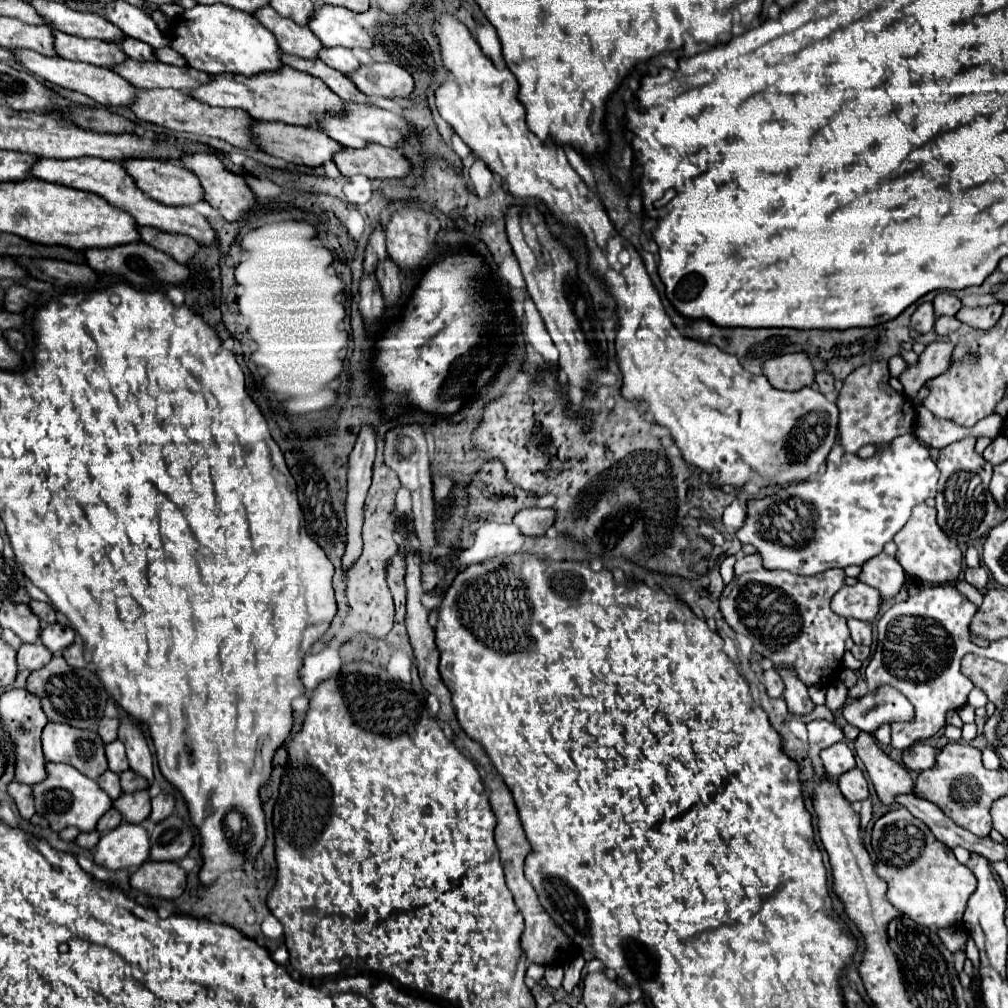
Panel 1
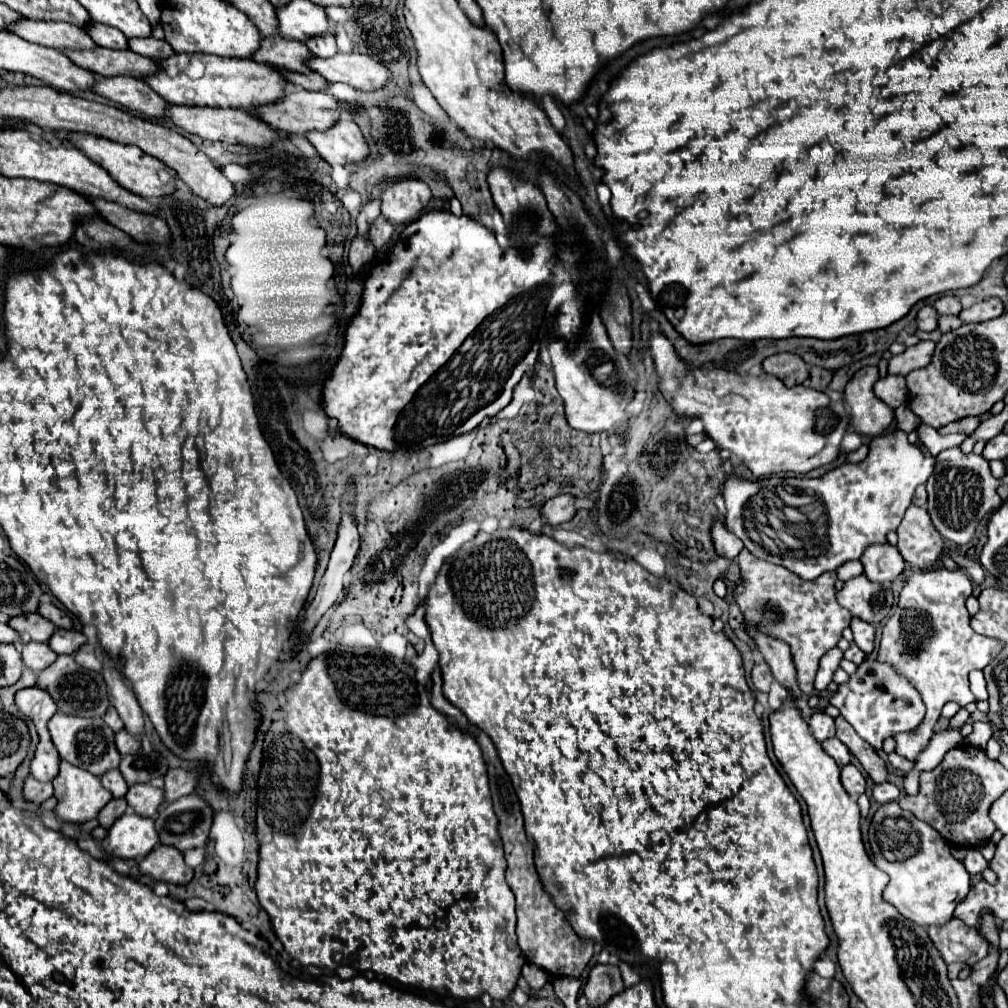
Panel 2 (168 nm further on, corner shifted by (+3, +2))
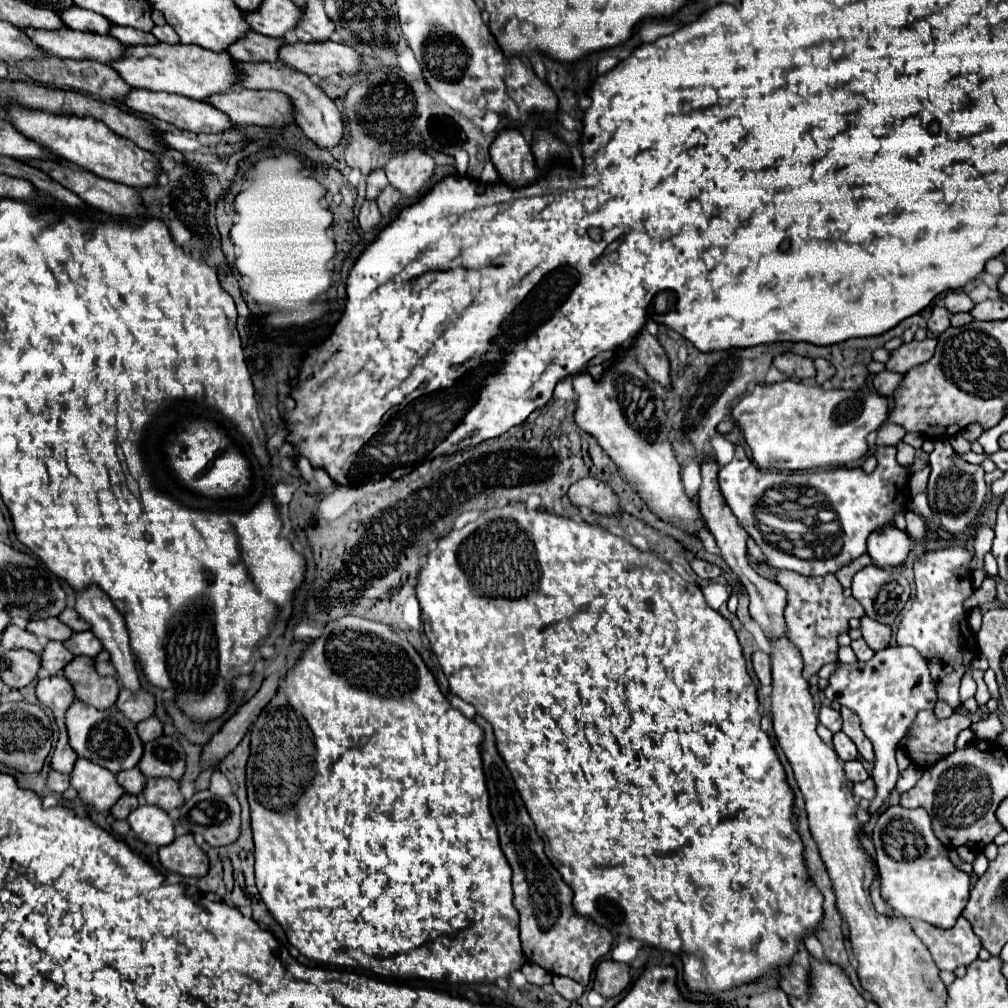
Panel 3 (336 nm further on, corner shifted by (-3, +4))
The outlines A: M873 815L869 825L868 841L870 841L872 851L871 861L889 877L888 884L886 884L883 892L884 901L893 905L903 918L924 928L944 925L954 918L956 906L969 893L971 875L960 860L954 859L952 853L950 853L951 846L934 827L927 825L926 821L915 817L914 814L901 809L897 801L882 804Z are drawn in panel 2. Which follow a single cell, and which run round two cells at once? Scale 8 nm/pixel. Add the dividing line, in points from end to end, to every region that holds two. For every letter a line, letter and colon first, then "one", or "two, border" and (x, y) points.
A: one

